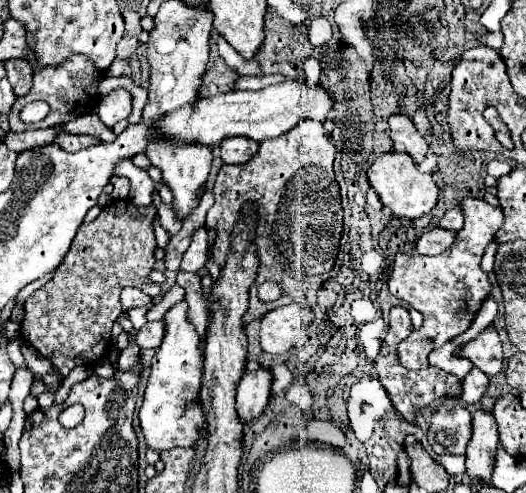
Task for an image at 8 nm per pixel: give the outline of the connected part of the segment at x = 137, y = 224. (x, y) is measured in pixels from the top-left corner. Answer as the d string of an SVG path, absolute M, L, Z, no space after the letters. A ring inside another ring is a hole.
M113 200L107 204L95 222L81 224L71 248L59 264L51 282L35 290L25 302L25 320L21 322L19 334L25 342L35 346L41 356L51 356L57 370L67 376L75 366L95 366L105 360L107 350L111 350L111 326L117 316L123 312L119 294L125 286L133 286L149 294L151 298L159 296L161 286L149 280L149 272L155 264L155 234L153 234L153 220L157 216L155 206L139 208L131 200Z

